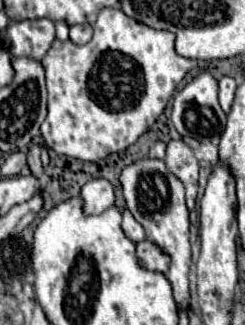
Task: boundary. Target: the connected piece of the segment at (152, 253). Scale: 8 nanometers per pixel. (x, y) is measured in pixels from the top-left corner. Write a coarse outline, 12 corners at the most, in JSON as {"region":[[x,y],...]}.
{"region":[[137,243],[135,255],[147,271],[165,273],[169,257],[149,245]]}

